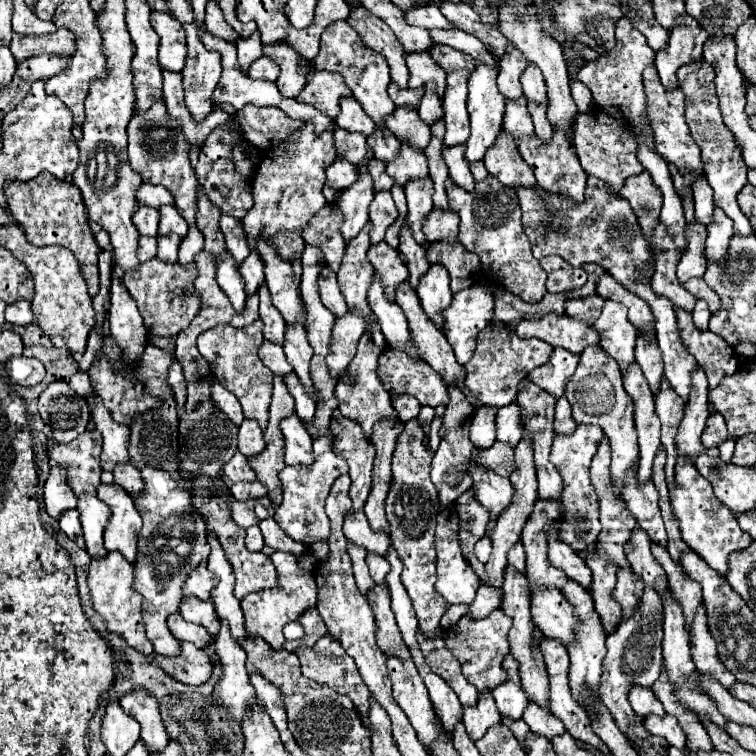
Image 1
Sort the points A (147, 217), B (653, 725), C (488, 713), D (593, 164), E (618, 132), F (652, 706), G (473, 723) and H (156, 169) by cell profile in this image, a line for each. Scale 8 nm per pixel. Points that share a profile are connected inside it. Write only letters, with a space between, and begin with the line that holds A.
A
B
C G
D E
F
H

